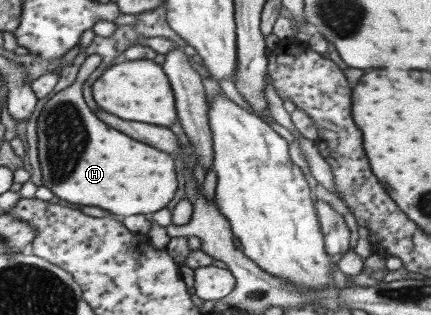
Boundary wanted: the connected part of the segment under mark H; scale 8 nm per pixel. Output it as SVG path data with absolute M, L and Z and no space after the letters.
M80 72L69 87L46 98L35 119L42 186L60 200L96 206L110 215L145 215L164 208L177 184L172 158L96 120L82 99L83 83L84 74Z

